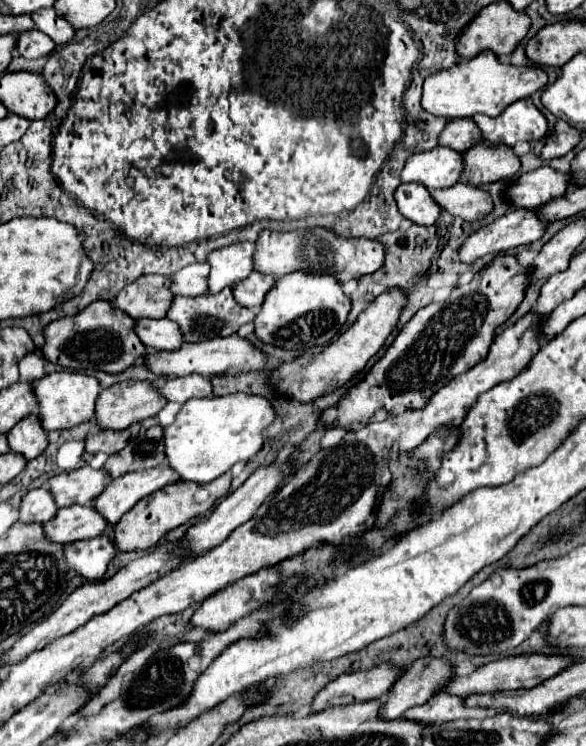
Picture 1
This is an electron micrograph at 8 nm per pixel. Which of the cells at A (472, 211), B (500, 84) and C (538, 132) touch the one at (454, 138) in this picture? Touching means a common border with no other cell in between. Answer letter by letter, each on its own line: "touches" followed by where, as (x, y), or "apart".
A: apart
B: touches (460, 117)
C: touches (478, 128)

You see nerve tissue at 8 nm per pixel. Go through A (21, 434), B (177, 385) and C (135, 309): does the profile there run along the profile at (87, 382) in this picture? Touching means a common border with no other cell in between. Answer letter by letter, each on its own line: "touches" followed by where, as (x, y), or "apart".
A: touches (39, 423)
B: apart
C: apart

